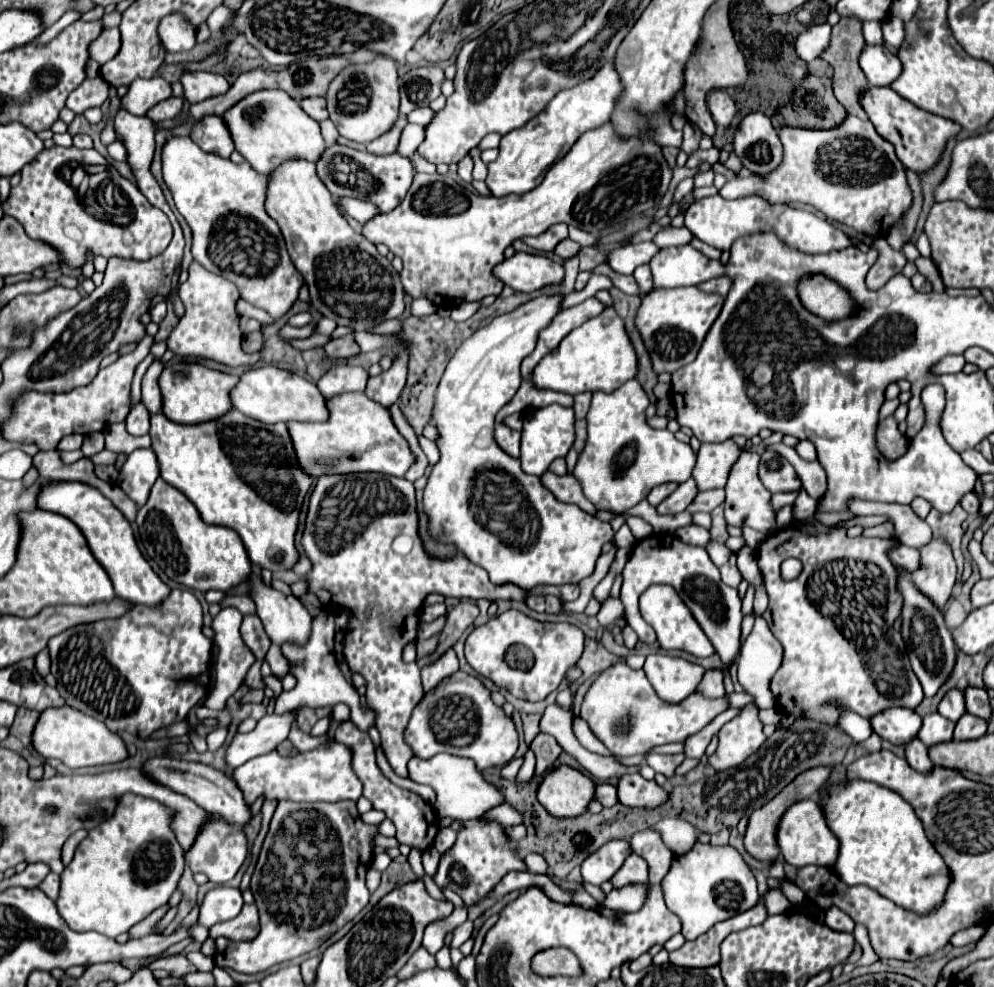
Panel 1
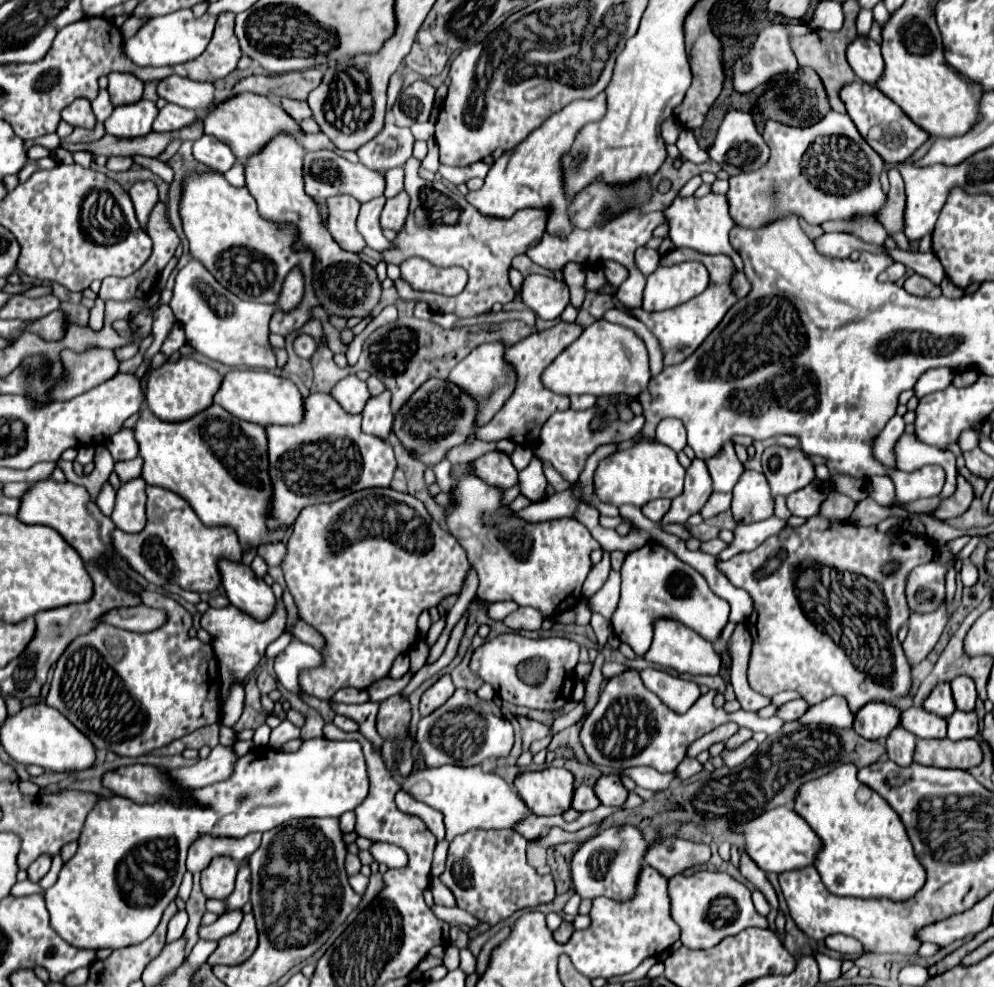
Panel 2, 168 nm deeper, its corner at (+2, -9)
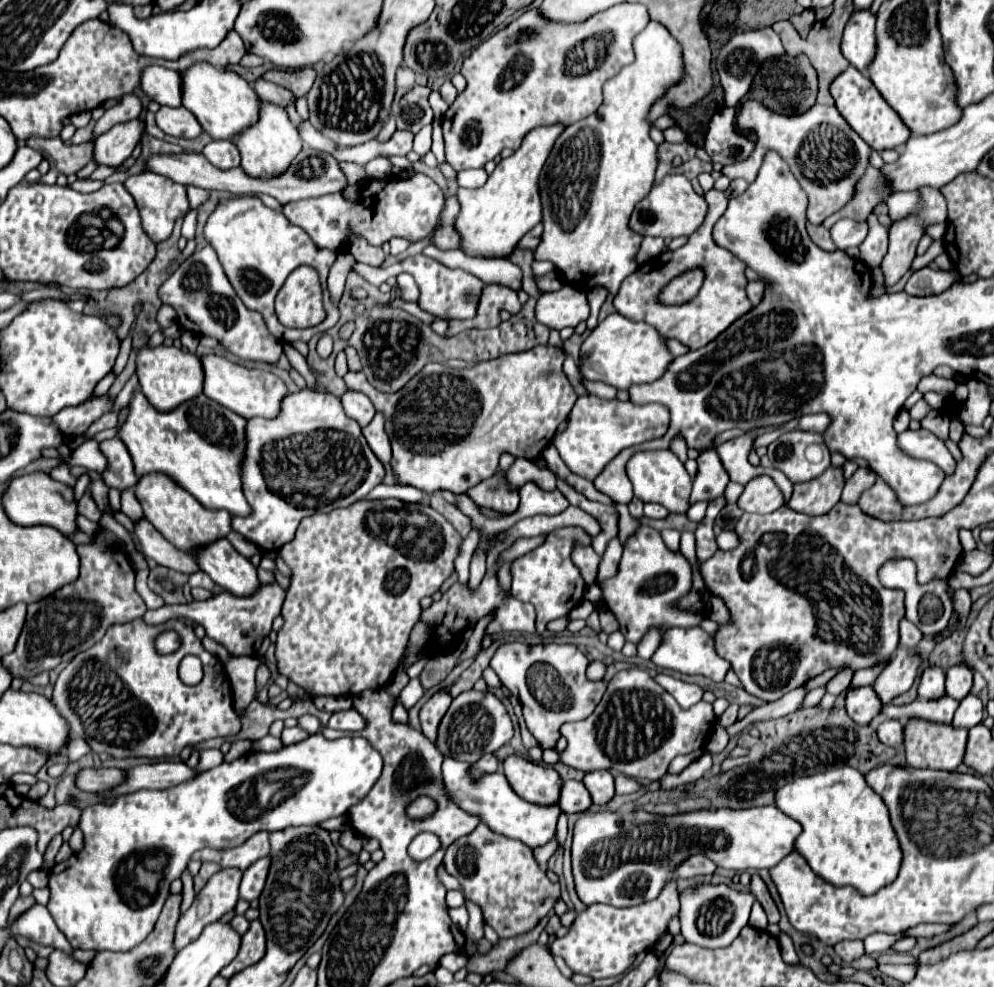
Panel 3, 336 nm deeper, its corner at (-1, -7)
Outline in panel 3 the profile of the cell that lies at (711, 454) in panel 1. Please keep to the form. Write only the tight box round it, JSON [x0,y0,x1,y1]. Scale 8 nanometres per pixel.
[717,433,767,485]

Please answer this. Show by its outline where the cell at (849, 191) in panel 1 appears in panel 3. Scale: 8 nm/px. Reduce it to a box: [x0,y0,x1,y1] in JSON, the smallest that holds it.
[723,99,871,225]

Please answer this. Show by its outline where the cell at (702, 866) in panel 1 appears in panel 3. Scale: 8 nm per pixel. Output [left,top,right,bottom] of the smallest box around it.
[679,885,755,947]

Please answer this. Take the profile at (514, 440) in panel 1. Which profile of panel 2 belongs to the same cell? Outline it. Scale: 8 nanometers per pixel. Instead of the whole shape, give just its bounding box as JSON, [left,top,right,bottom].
[474,451,518,489]

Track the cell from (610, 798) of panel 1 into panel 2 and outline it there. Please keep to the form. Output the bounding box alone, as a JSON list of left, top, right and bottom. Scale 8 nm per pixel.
[572,785,600,813]

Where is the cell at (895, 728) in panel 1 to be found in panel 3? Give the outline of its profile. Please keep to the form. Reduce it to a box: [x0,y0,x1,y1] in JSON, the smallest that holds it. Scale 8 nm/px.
[845,687,881,725]

